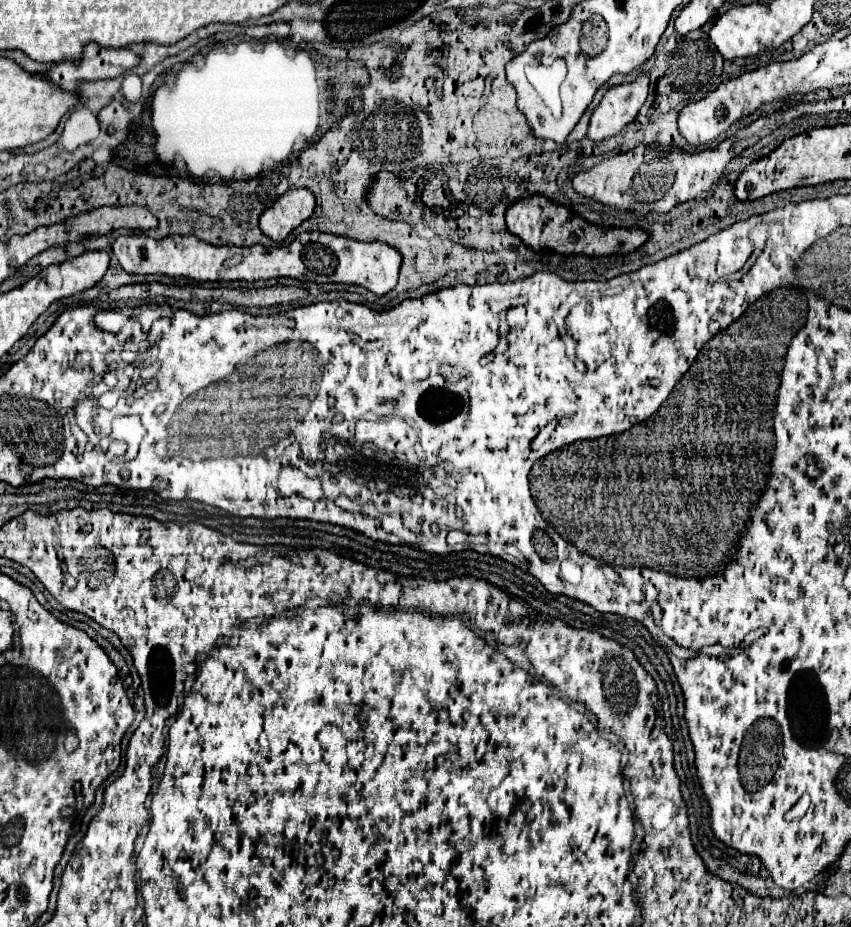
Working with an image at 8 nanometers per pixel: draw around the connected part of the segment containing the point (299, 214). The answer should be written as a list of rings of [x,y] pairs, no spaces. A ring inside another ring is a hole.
[[[294,188],[280,196],[260,216],[260,230],[276,242],[282,242],[296,226],[308,220],[314,212],[314,194],[308,188]]]

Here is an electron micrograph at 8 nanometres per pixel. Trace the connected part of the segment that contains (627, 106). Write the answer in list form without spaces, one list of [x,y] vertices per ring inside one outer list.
[[[640,76],[630,84],[620,84],[608,90],[592,114],[588,138],[592,142],[602,142],[616,136],[624,126],[634,122],[646,102],[648,82],[648,76]]]

